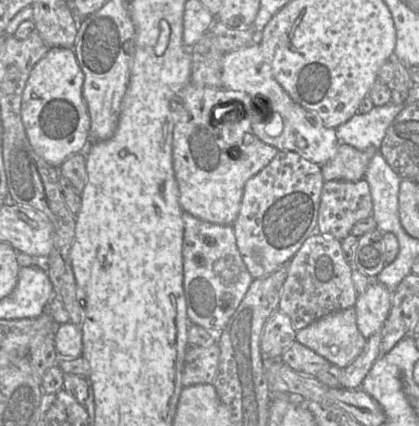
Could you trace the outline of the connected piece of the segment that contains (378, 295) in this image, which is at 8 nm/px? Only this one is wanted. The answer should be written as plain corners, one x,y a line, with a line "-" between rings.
371,280
366,291
358,295
354,308
365,339
381,331
391,309
391,294
383,284

